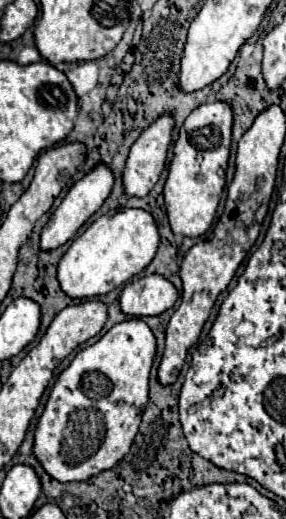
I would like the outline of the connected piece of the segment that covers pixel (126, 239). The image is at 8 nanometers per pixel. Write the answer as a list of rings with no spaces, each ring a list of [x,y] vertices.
[[[121,209],[115,213],[105,213],[101,217],[97,217],[83,235],[79,235],[71,247],[67,249],[67,253],[61,257],[59,267],[57,267],[57,277],[59,277],[59,285],[61,289],[71,297],[71,299],[91,299],[91,297],[99,297],[99,295],[107,295],[109,291],[113,291],[115,287],[127,283],[133,275],[141,273],[151,259],[155,257],[155,251],[159,247],[159,233],[157,233],[157,225],[153,221],[153,217],[143,211],[143,209]]]

